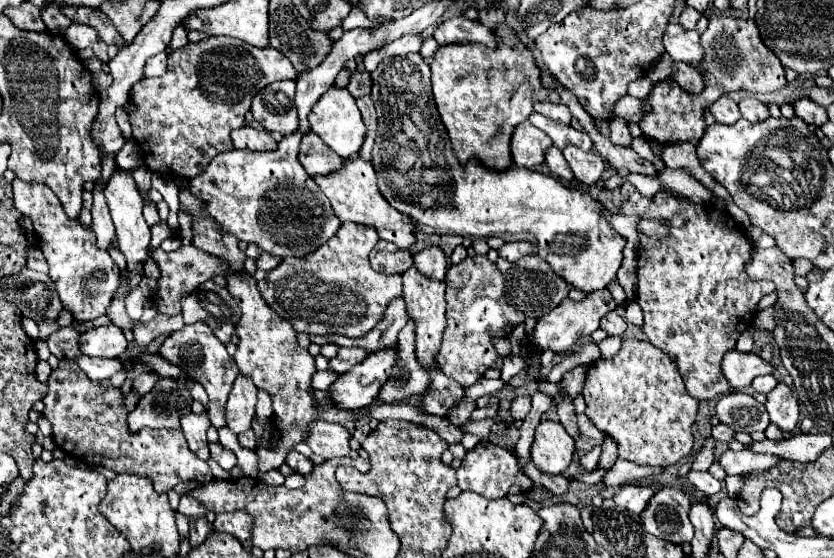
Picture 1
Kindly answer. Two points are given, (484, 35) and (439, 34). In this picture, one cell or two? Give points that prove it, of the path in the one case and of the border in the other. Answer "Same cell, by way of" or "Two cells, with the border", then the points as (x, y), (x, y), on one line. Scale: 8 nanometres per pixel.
Same cell, by way of (448, 30)

